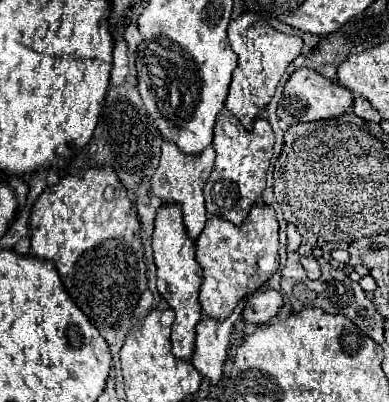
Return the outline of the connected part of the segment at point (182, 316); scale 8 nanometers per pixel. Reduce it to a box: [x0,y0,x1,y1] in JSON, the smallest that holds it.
[152,204,202,360]

